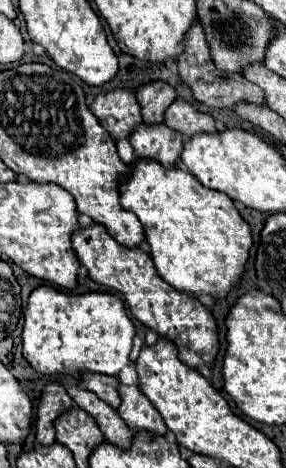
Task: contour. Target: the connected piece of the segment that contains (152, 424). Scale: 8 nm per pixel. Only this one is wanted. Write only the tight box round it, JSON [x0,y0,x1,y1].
[117,382,165,434]

